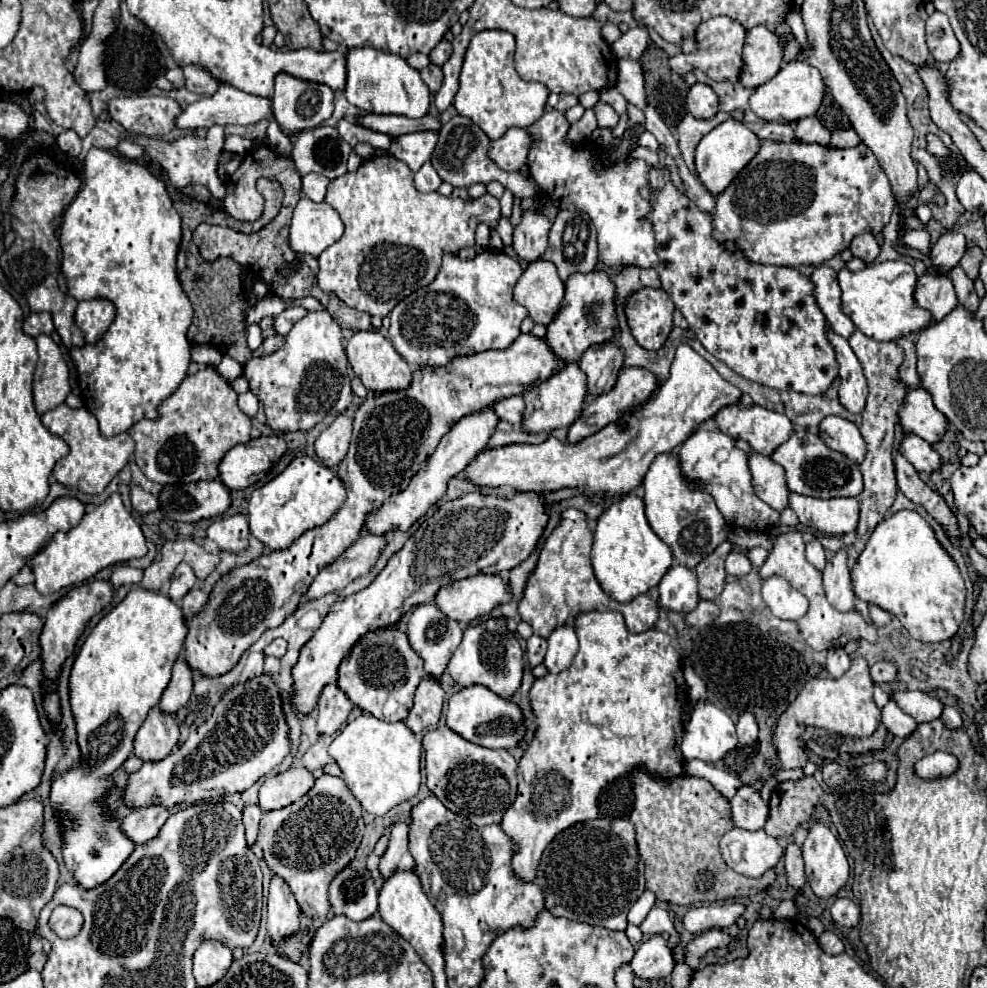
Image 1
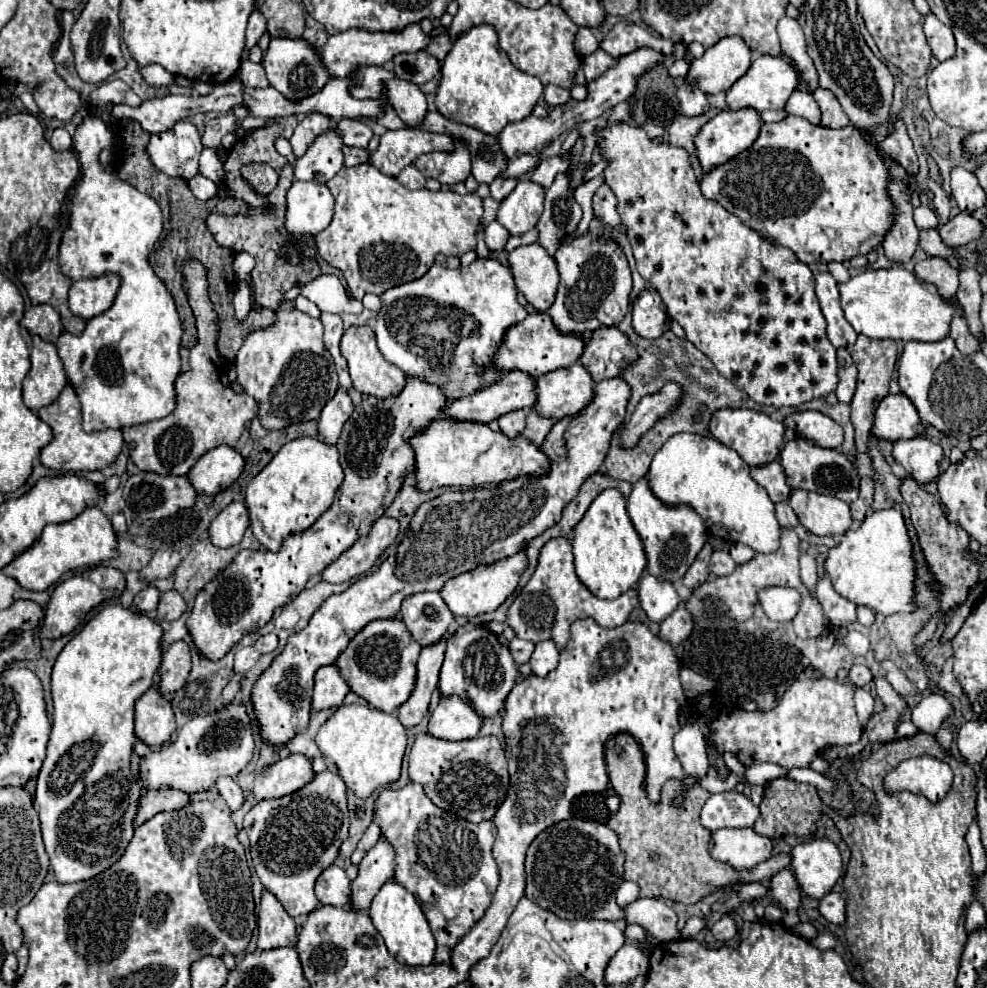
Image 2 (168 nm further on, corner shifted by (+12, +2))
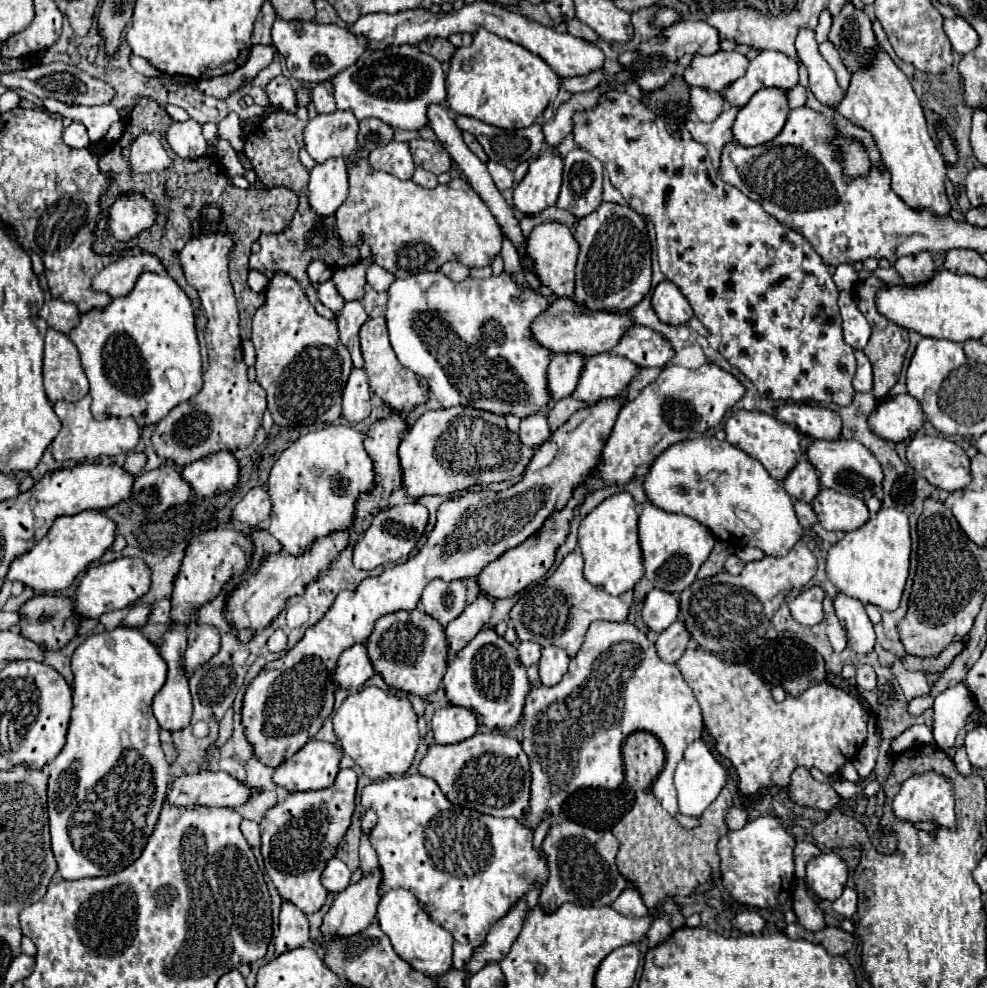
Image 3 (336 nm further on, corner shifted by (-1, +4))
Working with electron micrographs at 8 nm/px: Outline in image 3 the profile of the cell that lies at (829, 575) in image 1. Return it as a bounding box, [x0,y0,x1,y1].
[834,592,876,654]

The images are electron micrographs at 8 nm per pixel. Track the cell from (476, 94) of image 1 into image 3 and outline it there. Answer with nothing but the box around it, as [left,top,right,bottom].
[446,28,558,130]

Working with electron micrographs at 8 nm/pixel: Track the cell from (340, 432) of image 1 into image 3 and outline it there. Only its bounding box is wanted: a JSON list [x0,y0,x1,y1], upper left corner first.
[342,368,370,424]

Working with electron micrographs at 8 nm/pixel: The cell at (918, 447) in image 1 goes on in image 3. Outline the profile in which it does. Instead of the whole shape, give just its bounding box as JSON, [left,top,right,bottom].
[906,436,970,492]

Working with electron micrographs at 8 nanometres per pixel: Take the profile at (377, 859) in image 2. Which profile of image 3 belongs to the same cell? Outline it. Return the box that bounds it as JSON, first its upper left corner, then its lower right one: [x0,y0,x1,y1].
[318,868,382,944]

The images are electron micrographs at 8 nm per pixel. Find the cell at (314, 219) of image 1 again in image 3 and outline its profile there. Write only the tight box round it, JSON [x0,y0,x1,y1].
[308,158,348,216]

